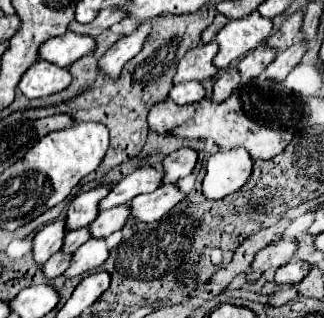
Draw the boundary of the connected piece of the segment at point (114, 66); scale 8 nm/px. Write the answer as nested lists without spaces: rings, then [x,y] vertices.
[[[142,21],[136,31],[132,31],[130,35],[124,35],[120,37],[108,51],[106,55],[100,59],[100,69],[106,77],[110,79],[116,79],[122,71],[122,67],[126,65],[126,61],[130,61],[132,57],[136,57],[142,47],[144,47],[144,41],[148,39],[152,31],[152,23],[150,21]]]

